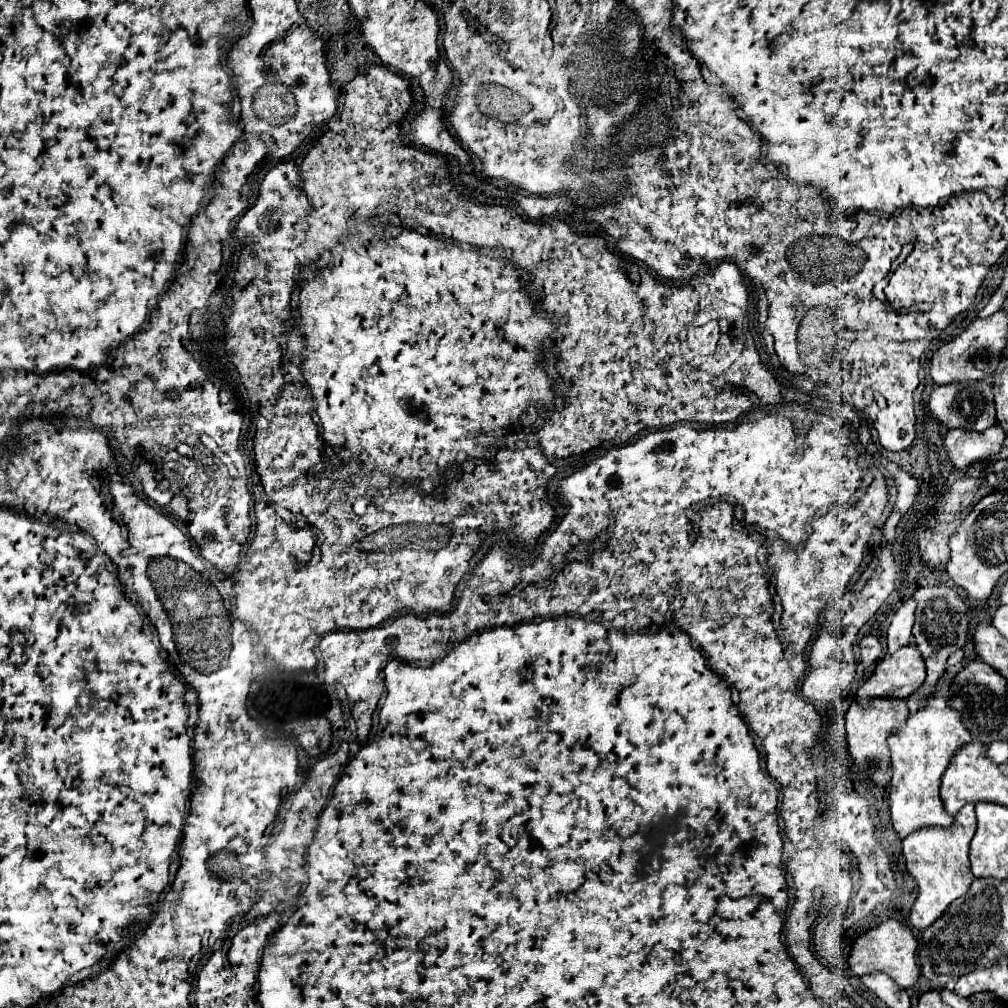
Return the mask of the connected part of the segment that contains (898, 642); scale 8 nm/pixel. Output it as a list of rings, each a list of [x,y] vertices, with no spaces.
[[[910,598],[904,606],[900,606],[888,626],[888,654],[894,654],[902,646],[908,646],[912,640],[912,624],[914,624],[916,600]]]

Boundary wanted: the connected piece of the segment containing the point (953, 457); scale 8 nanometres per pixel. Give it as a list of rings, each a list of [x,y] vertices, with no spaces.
[[[992,426],[984,432],[966,432],[966,430],[950,430],[944,436],[946,456],[952,462],[954,470],[966,472],[968,466],[984,460],[996,452],[1000,452],[1006,434]]]

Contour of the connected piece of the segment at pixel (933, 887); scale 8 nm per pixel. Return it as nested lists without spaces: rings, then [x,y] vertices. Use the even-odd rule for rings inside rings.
[[[966,804],[964,810],[958,812],[950,828],[938,828],[938,826],[920,828],[902,840],[902,856],[906,860],[906,870],[916,880],[916,886],[920,890],[910,910],[910,924],[916,930],[924,930],[930,924],[934,924],[940,918],[940,914],[944,914],[950,902],[968,892],[968,886],[974,880],[968,860],[972,834],[976,834],[974,806]]]

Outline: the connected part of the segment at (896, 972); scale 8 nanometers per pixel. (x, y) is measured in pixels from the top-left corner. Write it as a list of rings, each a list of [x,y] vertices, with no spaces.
[[[888,918],[886,922],[880,922],[872,928],[868,928],[866,932],[862,932],[852,950],[850,950],[850,958],[848,958],[848,964],[850,964],[850,970],[856,974],[856,976],[862,976],[862,974],[868,974],[868,972],[874,972],[874,970],[882,970],[886,972],[900,988],[910,988],[912,984],[916,984],[918,980],[918,964],[916,964],[916,938],[912,934],[912,930],[908,926],[904,926],[902,922],[894,920],[894,918]]]

